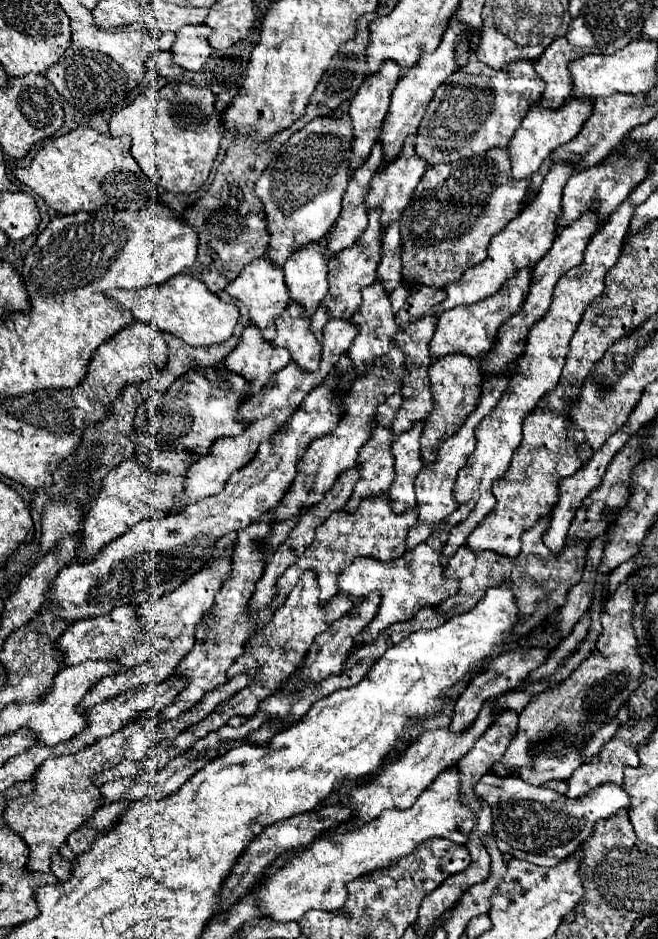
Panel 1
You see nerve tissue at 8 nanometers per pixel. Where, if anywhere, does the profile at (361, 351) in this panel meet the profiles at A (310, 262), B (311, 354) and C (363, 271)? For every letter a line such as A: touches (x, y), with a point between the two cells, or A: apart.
A: apart
B: apart
C: touches (361, 298)

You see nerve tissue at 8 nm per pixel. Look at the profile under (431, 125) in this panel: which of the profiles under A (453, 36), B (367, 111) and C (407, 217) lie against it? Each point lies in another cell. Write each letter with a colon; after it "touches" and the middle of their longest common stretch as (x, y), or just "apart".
A: touches (432, 98)
B: apart
C: touches (467, 157)

